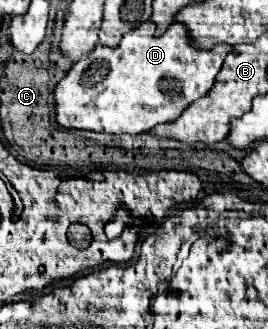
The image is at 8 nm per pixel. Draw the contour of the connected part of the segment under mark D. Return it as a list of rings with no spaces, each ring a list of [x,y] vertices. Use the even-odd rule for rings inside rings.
[[[147,21],[141,23],[131,33],[123,35],[117,47],[105,47],[97,43],[97,47],[79,59],[71,71],[59,81],[55,89],[55,103],[57,103],[57,123],[65,129],[91,129],[103,133],[129,133],[139,135],[151,131],[159,123],[167,123],[177,119],[187,105],[203,97],[215,83],[217,73],[225,57],[229,55],[231,47],[215,47],[215,49],[197,49],[191,45],[189,29],[183,23],[173,23],[163,35],[155,35],[157,25]]]

